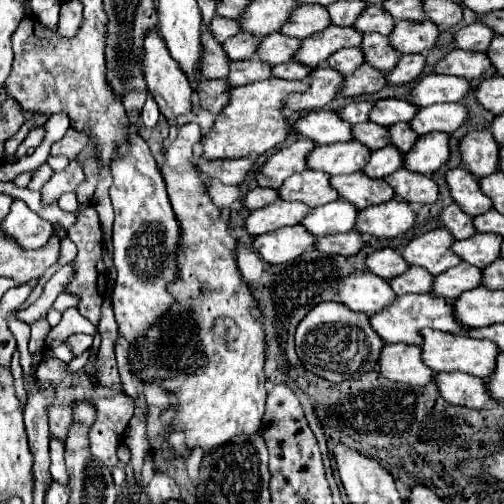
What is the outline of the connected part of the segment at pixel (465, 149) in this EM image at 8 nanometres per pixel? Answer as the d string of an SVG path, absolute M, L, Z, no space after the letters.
M485 130L469 132L459 144L461 156L475 178L483 178L499 170L499 148L501 146L495 142L491 132Z

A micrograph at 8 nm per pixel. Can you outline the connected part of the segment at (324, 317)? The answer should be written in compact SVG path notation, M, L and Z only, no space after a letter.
M323 302L317 304L297 326L295 348L307 370L329 382L343 382L361 380L375 370L383 340L379 340L379 334L371 328L367 314L351 312L351 308L343 308L339 302Z

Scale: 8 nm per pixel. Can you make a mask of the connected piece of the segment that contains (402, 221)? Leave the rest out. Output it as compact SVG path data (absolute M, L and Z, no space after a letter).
M391 200L365 208L357 216L357 232L371 234L377 238L395 238L409 232L415 226L417 214L405 200Z

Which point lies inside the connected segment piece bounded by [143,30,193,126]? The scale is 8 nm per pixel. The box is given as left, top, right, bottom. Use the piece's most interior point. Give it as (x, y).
(168, 85)

